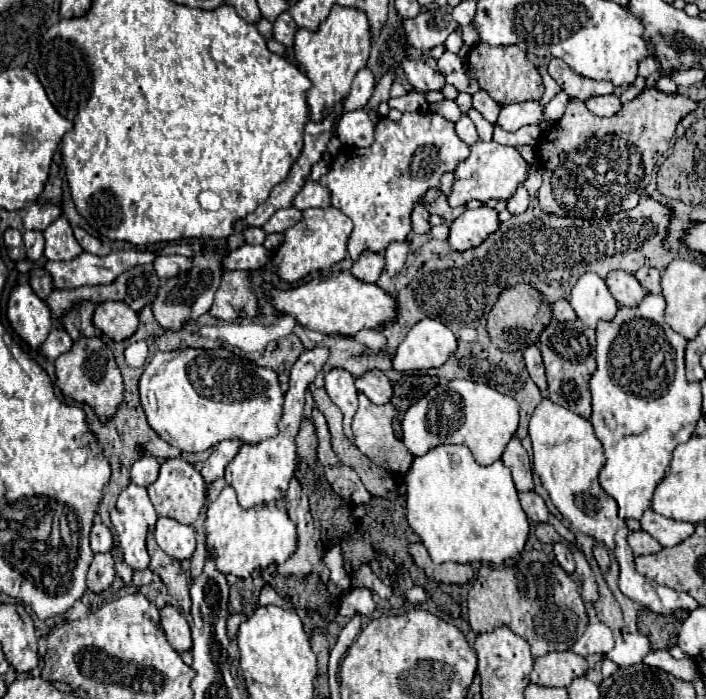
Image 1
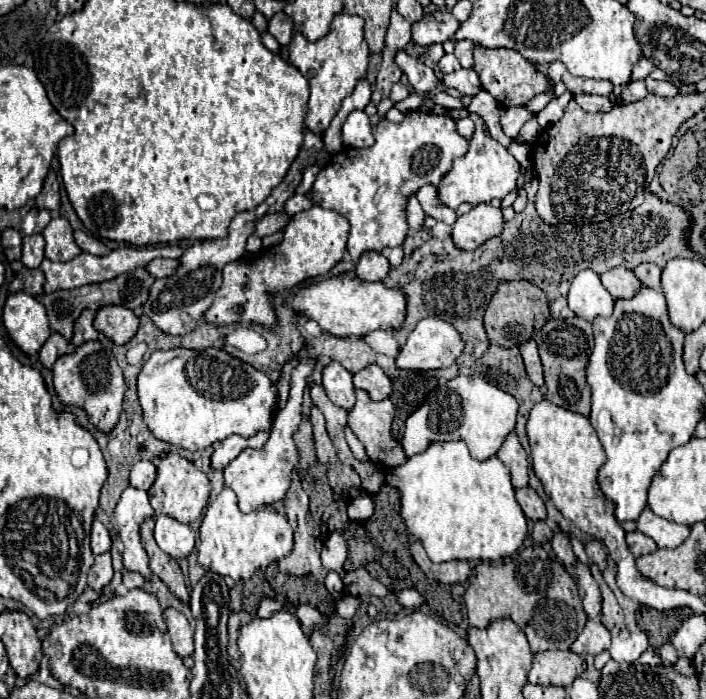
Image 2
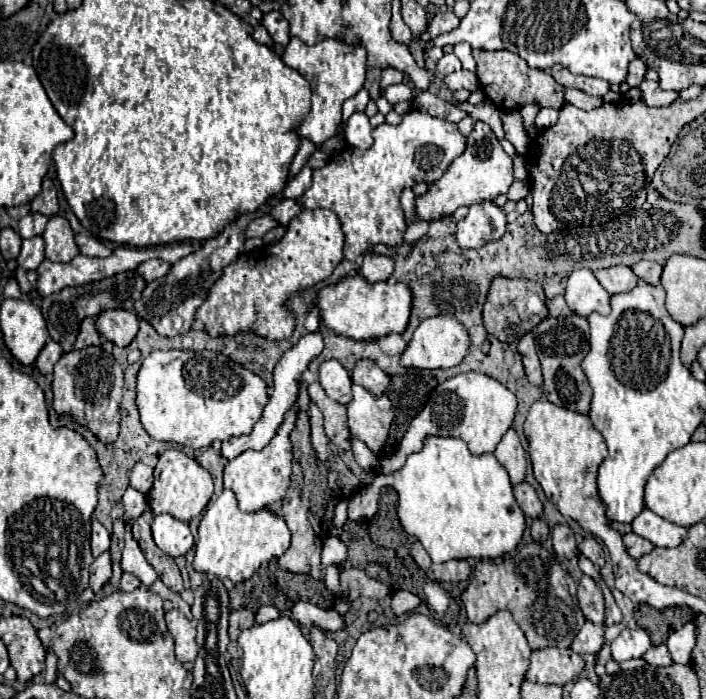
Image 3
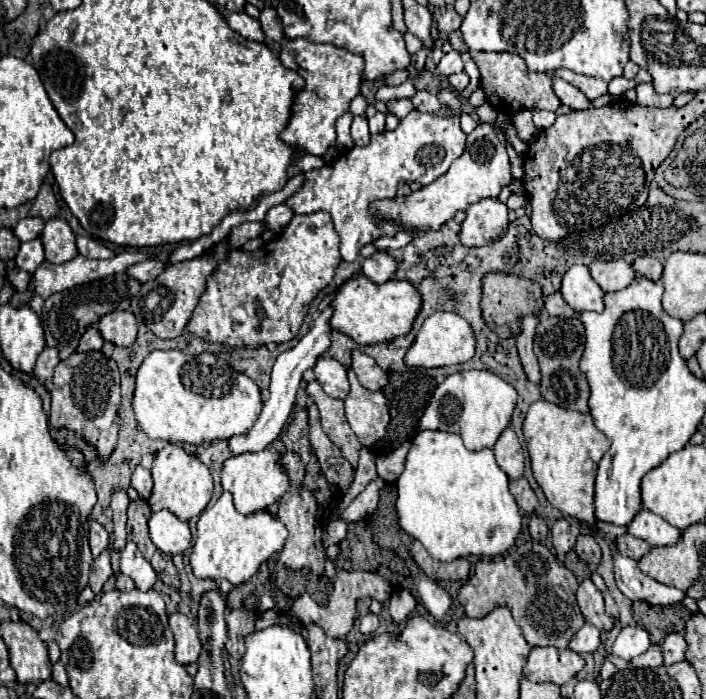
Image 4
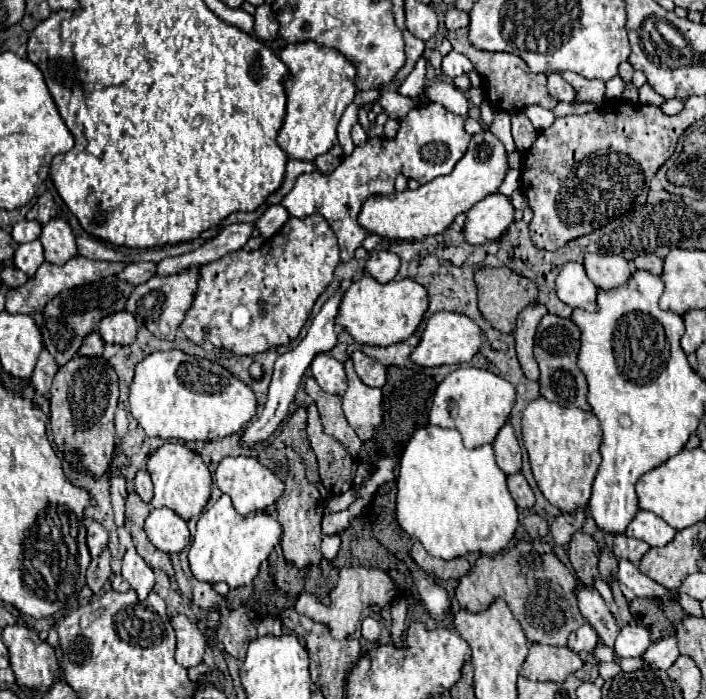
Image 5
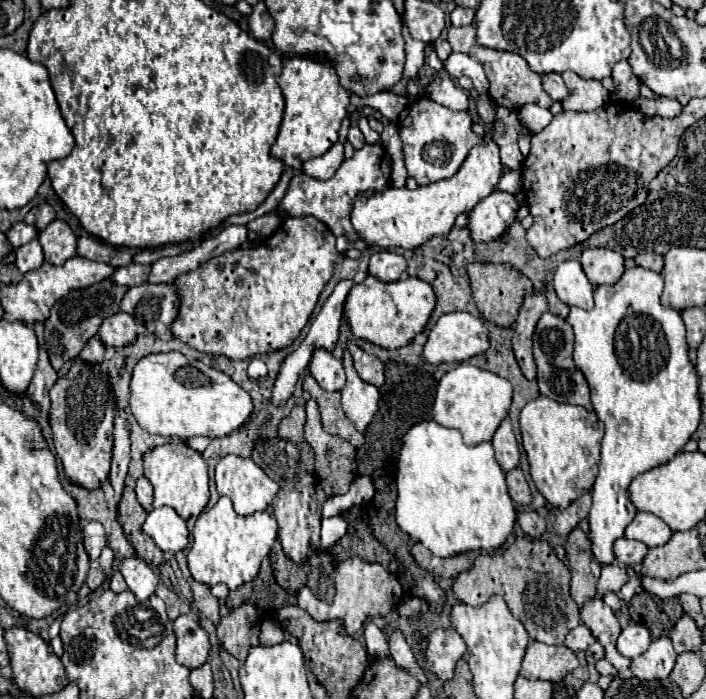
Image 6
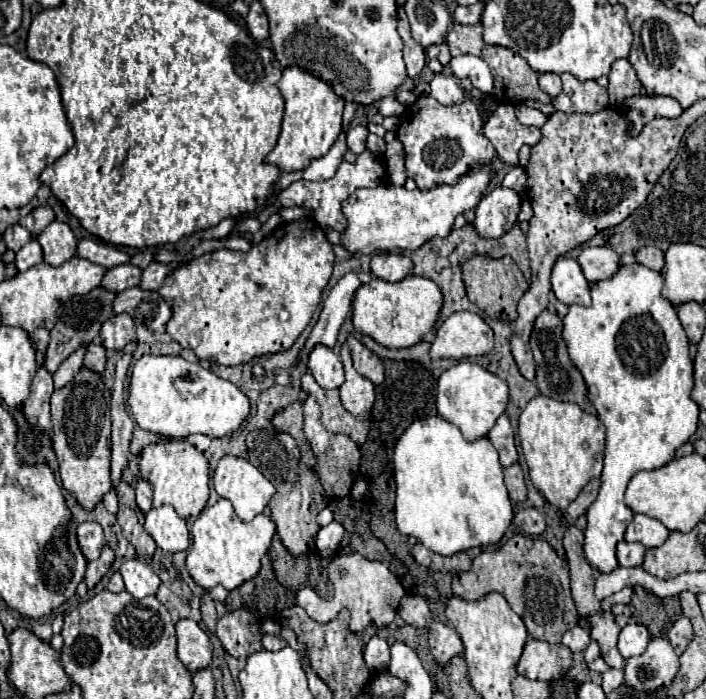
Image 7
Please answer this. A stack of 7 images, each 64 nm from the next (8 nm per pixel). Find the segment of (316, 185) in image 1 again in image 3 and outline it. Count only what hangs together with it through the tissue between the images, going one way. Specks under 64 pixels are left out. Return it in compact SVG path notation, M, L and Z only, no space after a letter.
M286 198L286 200L282 200L280 204L276 204L276 208L272 210L272 216L274 216L274 220L278 220L278 224L282 224L282 226L286 226L296 214L300 214L302 212L302 206L298 204L298 200L290 200L290 198Z

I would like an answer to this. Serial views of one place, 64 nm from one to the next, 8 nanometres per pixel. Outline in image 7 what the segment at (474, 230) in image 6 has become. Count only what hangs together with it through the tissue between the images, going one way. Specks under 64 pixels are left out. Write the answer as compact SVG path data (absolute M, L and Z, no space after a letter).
M498 186L480 200L472 224L478 236L500 238L516 224L518 212L520 212L520 196L510 188Z

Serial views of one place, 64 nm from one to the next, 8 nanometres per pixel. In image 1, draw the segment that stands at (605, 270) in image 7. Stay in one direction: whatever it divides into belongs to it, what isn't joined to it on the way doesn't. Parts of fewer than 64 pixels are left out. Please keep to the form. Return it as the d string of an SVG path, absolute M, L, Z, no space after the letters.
M622 270L612 272L606 280L606 286L610 288L610 292L612 292L614 300L618 302L618 306L636 306L646 296L640 282L632 274L626 274Z

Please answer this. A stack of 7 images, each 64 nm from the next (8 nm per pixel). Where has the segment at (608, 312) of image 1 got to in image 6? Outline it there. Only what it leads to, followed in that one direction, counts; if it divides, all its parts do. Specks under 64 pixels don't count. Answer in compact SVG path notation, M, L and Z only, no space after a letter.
M566 260L558 266L554 274L554 290L564 304L592 310L594 286L588 282L578 260Z

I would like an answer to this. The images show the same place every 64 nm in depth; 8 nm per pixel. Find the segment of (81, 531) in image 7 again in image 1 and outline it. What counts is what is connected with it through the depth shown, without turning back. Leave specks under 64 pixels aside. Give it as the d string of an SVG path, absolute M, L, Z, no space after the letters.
M96 520L96 524L92 526L92 534L90 534L90 546L92 546L92 552L98 554L98 552L110 552L114 542L112 542L112 532L100 522Z

